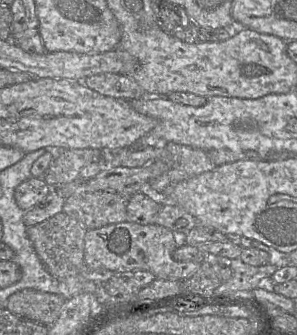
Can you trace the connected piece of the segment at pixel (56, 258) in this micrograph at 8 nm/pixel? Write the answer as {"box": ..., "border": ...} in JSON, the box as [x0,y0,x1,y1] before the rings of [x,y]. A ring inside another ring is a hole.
{"box":[27,212,87,279],"border":[[[59,212],[51,218],[27,227],[27,234],[46,270],[57,279],[80,274],[84,265],[84,237],[87,228],[76,218]]]}

